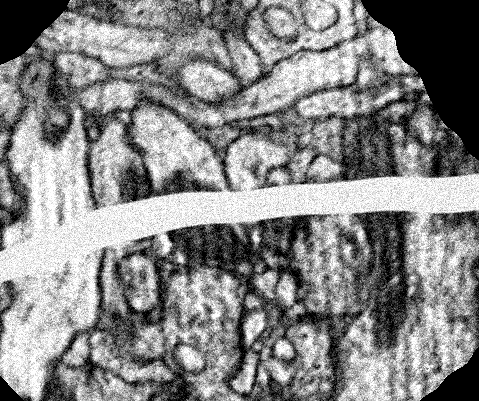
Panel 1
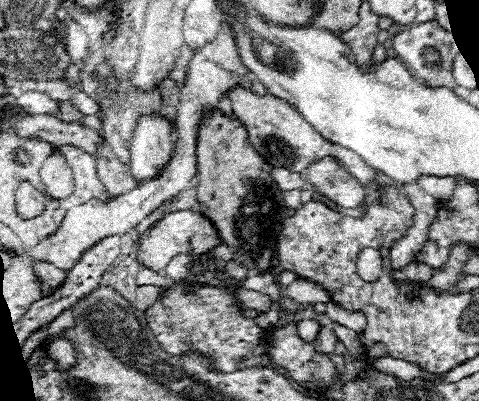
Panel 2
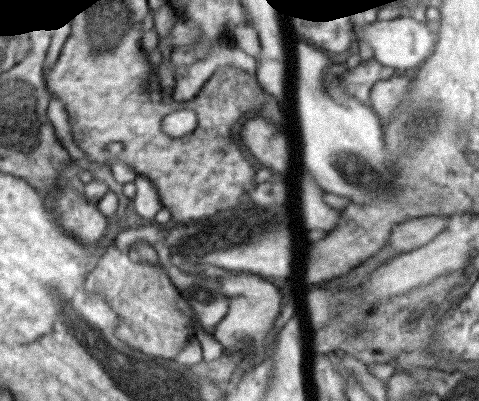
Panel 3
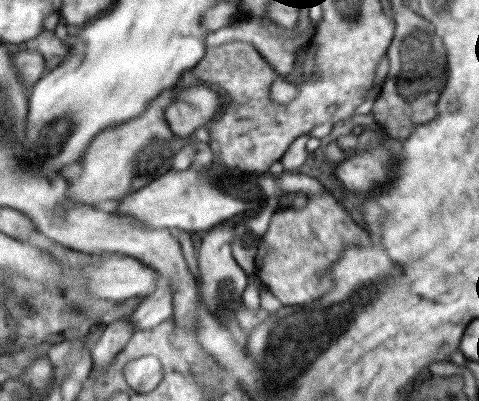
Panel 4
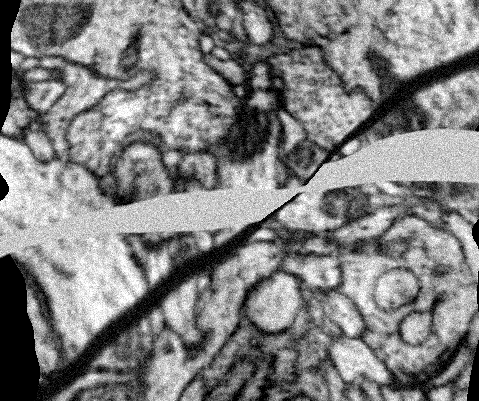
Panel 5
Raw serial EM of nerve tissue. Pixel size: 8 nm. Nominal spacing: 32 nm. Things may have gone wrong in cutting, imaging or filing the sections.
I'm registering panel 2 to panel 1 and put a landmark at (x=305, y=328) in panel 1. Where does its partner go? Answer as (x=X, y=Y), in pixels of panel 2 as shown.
(x=276, y=335)

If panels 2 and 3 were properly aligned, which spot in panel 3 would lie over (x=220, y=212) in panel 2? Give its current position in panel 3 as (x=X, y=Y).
(x=264, y=261)

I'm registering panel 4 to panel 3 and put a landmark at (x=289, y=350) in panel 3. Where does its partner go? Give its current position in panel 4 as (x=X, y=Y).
(x=187, y=305)

